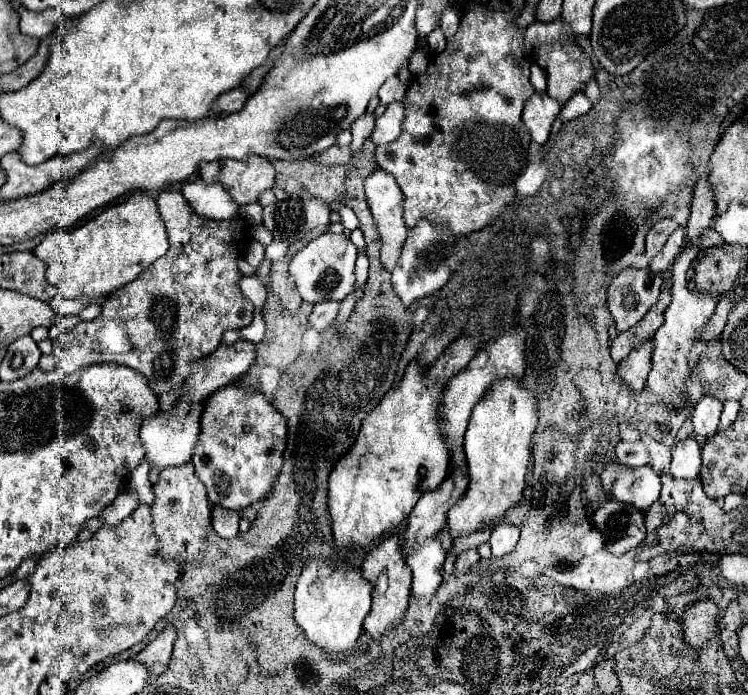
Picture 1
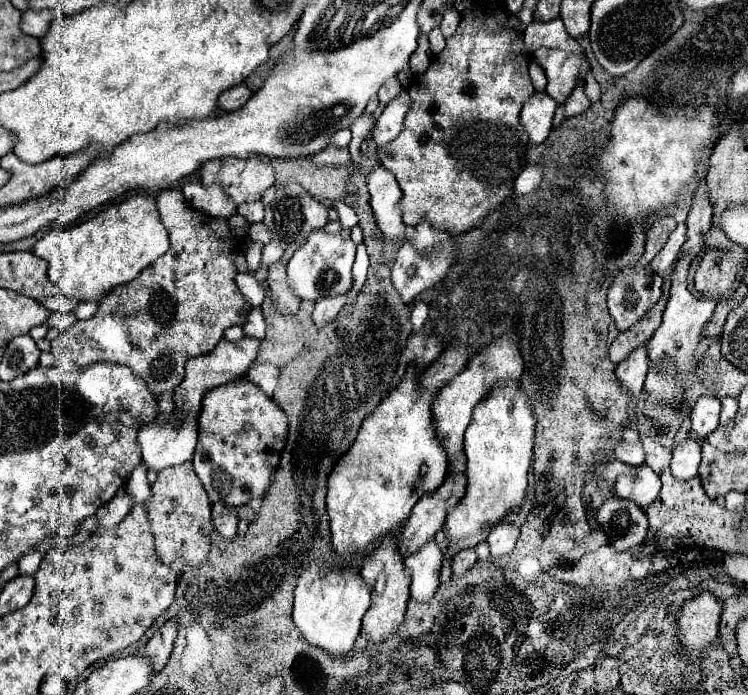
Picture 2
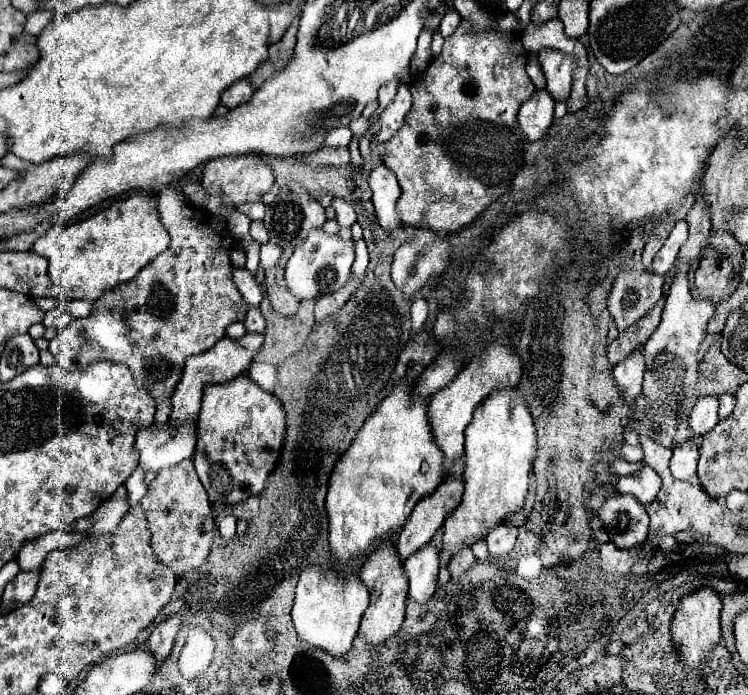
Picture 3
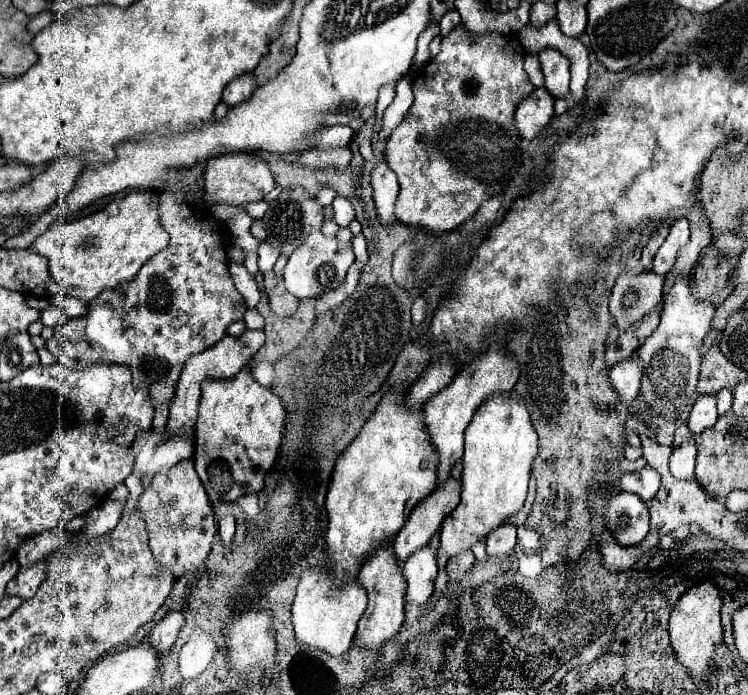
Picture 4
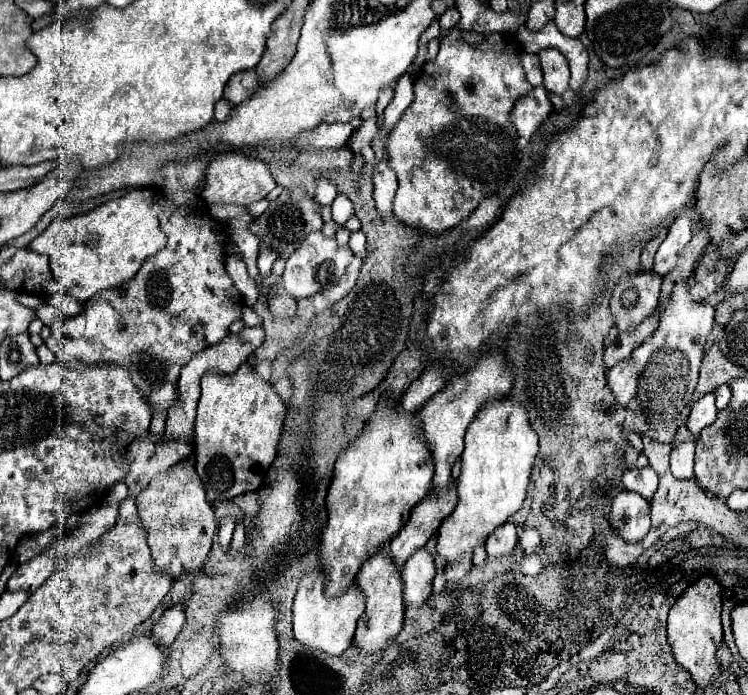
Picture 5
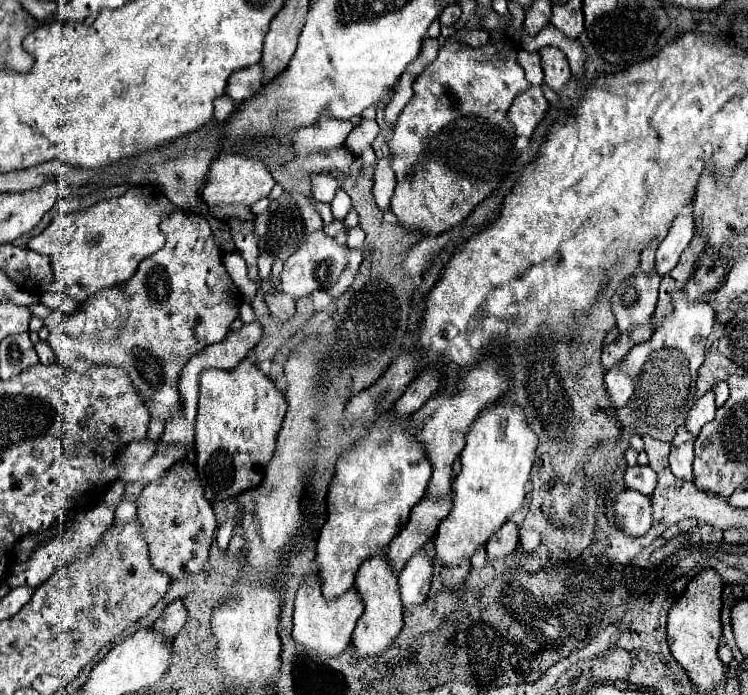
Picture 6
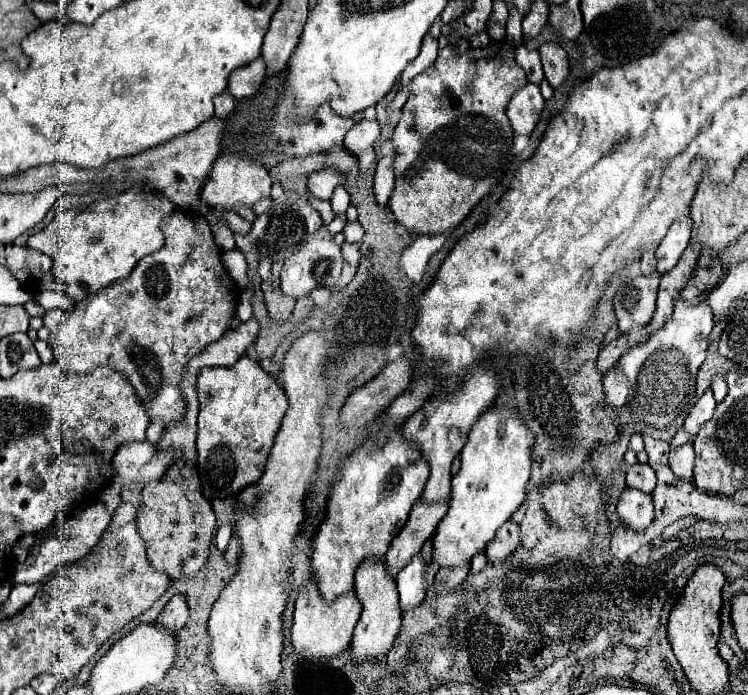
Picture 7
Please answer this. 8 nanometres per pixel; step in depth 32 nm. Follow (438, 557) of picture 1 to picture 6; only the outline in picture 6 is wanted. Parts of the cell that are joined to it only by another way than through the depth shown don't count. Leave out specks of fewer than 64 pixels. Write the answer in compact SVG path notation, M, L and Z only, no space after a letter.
M424 550L416 552L416 556L412 556L412 560L408 560L404 570L398 574L404 608L418 606L426 600L426 596L430 592L432 574L434 574L432 558L428 558Z

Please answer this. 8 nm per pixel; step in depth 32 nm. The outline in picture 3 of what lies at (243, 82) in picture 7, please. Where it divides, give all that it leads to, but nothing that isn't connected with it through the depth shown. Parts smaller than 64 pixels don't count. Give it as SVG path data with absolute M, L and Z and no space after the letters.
M244 78L244 80L232 84L232 86L220 96L220 104L226 106L228 110L232 110L232 108L244 104L244 102L252 96L252 92L254 92L254 90L250 88L250 82Z

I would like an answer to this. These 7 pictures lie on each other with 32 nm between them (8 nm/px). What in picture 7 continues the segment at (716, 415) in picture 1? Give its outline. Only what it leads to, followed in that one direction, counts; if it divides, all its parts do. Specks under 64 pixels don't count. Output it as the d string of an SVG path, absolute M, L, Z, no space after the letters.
M706 390L704 396L694 404L694 408L690 410L690 414L686 416L686 420L684 420L684 430L686 430L688 434L692 434L692 436L698 434L700 426L712 418L714 408L716 408L714 394L712 394L712 390Z

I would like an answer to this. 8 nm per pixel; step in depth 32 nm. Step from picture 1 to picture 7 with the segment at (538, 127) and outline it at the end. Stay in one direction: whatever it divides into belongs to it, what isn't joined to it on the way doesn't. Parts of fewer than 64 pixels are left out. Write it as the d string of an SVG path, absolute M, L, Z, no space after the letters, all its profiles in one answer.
M526 84L524 88L520 88L512 96L512 100L506 108L506 116L510 118L514 132L530 136L534 126L540 120L544 104L546 104L546 100L542 98L540 88L536 84Z

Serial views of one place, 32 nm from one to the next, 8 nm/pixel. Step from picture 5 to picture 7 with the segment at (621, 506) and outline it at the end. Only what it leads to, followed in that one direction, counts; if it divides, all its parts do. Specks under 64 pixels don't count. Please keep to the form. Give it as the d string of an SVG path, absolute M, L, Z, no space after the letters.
M626 488L620 498L618 498L618 506L616 506L618 518L620 522L632 530L632 532L644 532L644 528L648 528L648 524L654 518L654 504L652 504L652 496Z

